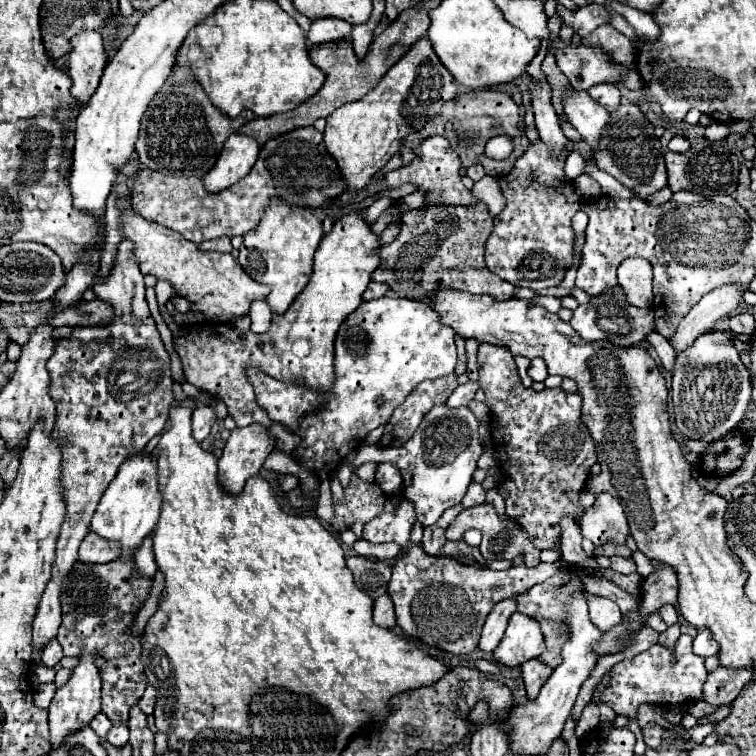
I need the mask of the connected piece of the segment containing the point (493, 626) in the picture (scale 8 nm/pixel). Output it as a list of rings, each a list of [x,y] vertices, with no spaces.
[[[511,597],[507,601],[501,601],[499,605],[495,605],[495,609],[489,613],[483,631],[481,631],[481,639],[479,639],[479,649],[483,651],[493,651],[507,627],[509,617],[517,611],[517,597]]]

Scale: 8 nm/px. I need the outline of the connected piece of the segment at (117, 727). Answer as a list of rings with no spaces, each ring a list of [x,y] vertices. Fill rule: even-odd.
[[[113,723],[113,729],[109,731],[109,735],[105,737],[113,747],[121,747],[121,745],[127,745],[129,741],[129,729],[127,725],[123,723]]]

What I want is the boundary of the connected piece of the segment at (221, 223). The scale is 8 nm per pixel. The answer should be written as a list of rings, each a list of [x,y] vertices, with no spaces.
[[[301,127],[267,141],[247,177],[219,195],[209,195],[199,177],[173,177],[141,169],[133,183],[133,205],[139,215],[181,233],[193,243],[201,243],[223,235],[245,235],[255,229],[271,197],[299,207],[319,207],[325,201],[337,199],[345,187],[335,159],[331,159],[323,145],[323,133],[313,127]]]

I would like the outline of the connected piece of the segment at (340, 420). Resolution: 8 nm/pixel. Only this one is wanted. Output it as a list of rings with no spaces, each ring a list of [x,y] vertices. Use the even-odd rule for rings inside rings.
[[[381,297],[373,301],[363,301],[339,327],[335,339],[335,385],[331,391],[317,391],[301,385],[285,385],[257,369],[255,365],[245,367],[245,375],[255,389],[257,403],[267,411],[269,419],[275,423],[283,423],[291,433],[301,437],[297,451],[291,457],[303,465],[303,469],[311,471],[315,477],[319,473],[333,473],[347,457],[347,453],[355,451],[361,441],[375,427],[387,423],[393,411],[407,399],[411,389],[415,389],[425,379],[437,379],[447,373],[453,373],[457,363],[455,349],[455,331],[451,327],[439,325],[437,313],[419,301],[403,299],[403,297]],[[377,397],[383,399],[383,407],[377,407]]]

